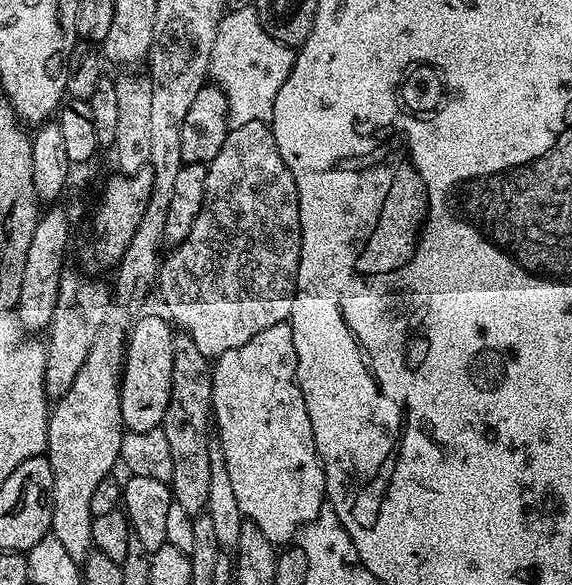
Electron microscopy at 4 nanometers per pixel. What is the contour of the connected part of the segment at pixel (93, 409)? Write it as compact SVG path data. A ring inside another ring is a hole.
M112 310L103 324L103 329L97 334L97 342L93 342L93 350L89 350L89 358L81 366L73 386L69 386L69 394L58 397L54 401L47 418L47 461L53 466L53 514L51 515L51 531L66 553L74 560L81 562L93 550L93 522L89 510L93 490L106 476L112 475L120 463L119 451L123 441L124 426L119 405L119 385L125 359L125 324L118 316L118 311Z

